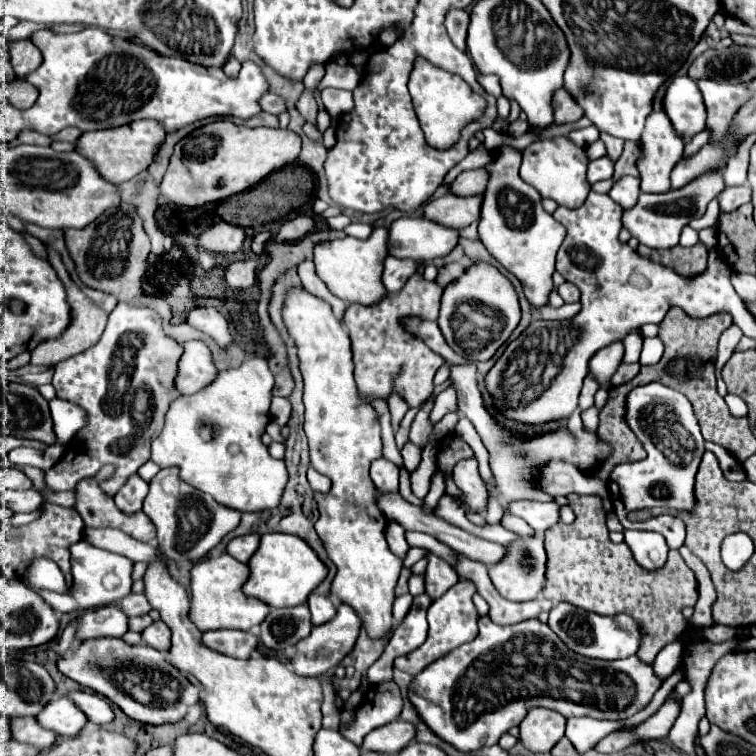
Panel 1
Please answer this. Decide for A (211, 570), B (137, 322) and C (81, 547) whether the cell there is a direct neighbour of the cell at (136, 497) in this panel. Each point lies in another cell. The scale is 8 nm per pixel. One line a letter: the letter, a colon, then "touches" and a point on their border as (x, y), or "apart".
A: apart
B: touches (123, 484)
C: apart

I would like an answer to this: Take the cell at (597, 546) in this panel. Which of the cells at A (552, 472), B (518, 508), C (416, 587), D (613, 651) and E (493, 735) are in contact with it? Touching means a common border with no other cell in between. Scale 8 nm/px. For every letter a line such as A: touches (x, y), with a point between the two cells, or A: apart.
A: touches (586, 494)
B: touches (550, 527)
C: apart
D: touches (609, 615)
E: touches (643, 660)

